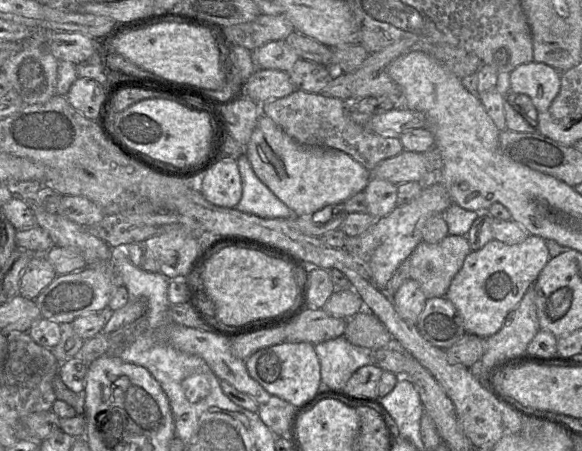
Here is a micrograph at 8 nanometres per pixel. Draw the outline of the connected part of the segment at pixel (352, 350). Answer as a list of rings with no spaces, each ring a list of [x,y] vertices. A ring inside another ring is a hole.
[[[343,335],[314,345],[320,362],[321,383],[344,388],[360,367],[373,363],[373,351],[351,344]]]

